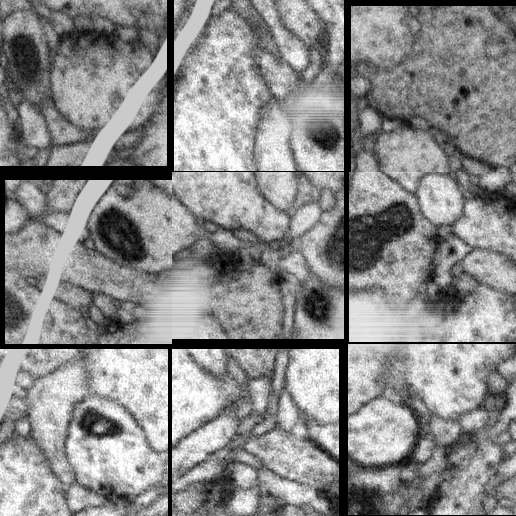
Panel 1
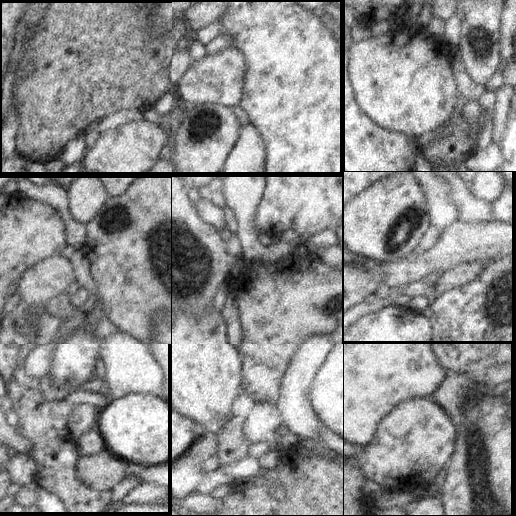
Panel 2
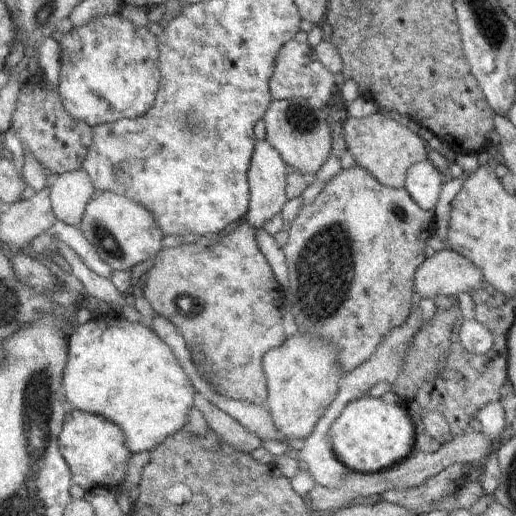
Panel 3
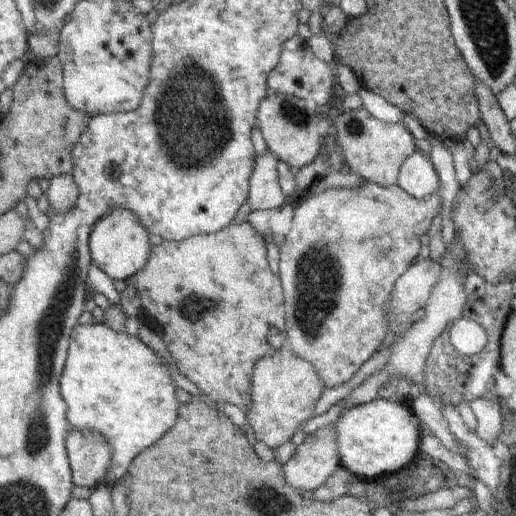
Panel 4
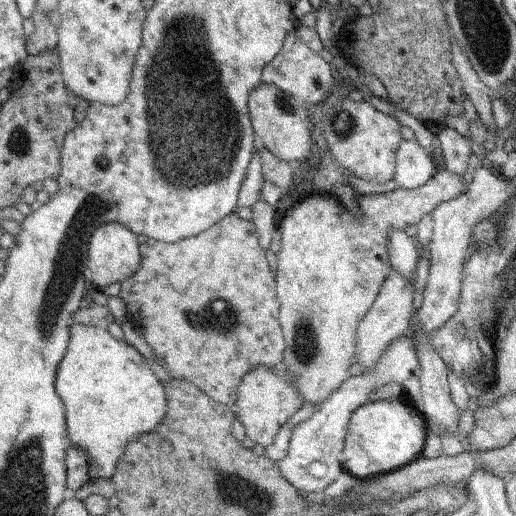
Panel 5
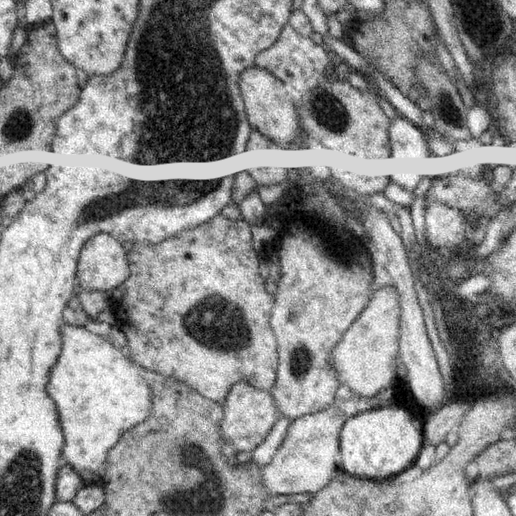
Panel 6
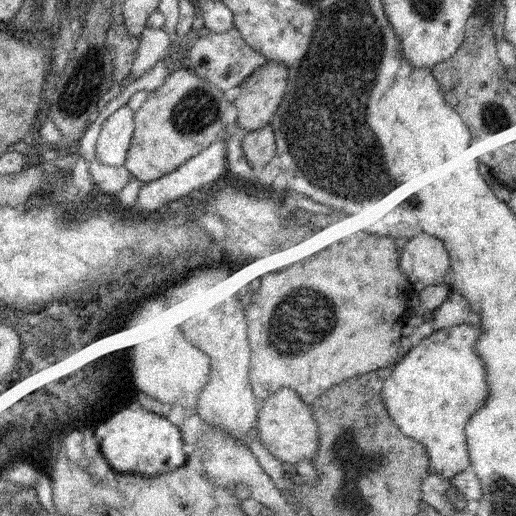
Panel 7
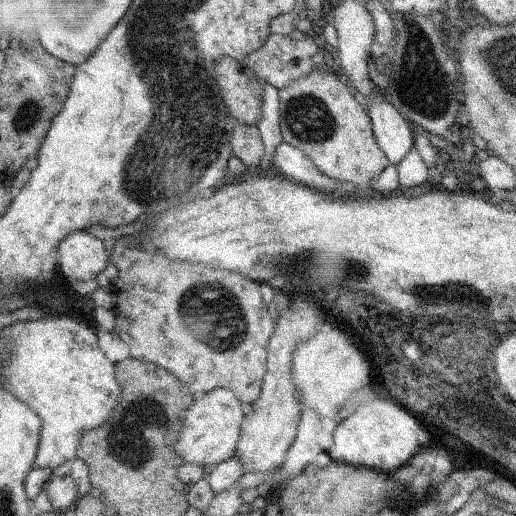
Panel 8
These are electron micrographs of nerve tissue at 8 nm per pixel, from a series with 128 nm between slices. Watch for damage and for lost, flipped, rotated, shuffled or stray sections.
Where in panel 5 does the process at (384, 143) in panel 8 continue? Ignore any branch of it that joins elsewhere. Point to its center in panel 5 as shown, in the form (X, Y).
(415, 167)

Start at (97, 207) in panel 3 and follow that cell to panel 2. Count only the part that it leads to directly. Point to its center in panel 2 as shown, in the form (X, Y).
(388, 218)

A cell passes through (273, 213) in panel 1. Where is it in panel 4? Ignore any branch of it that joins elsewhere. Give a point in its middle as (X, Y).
(184, 161)

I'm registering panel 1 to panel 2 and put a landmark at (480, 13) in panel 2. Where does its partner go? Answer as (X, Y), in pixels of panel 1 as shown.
(26, 6)

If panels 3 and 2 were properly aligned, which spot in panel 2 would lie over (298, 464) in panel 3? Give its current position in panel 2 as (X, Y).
(216, 462)

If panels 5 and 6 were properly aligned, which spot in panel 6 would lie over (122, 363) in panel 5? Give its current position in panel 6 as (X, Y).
(122, 367)

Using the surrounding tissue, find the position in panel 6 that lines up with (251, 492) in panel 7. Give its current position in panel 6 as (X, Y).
(269, 486)

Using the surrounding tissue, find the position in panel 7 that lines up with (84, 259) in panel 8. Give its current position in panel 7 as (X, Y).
(434, 265)

